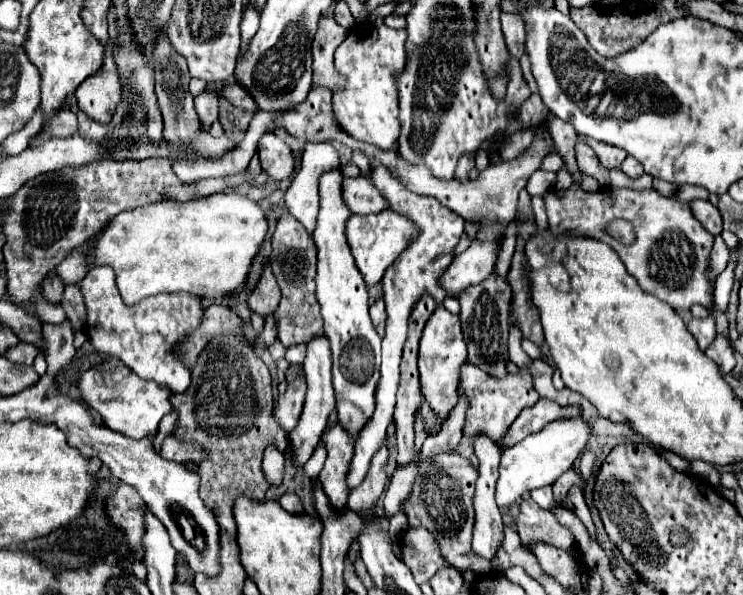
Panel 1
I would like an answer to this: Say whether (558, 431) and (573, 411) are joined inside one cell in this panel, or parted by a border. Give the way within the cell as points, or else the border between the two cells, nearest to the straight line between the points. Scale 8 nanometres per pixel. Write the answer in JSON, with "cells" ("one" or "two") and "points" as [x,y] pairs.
{"cells":"two","points":[[502,451],[505,448],[522,442],[531,434],[539,433],[545,426],[553,422],[574,420],[581,415]]}

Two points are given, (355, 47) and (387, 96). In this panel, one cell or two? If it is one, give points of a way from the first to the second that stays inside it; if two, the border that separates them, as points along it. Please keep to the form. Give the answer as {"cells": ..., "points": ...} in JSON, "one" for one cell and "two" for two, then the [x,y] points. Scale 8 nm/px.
{"cells":"one","points":[[385,99]]}

